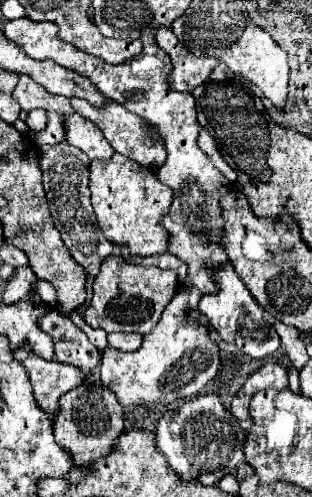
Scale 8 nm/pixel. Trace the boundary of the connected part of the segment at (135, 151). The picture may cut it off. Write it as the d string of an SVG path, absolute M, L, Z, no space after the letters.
M72 97L70 103L72 103L72 109L74 109L76 113L88 117L92 123L98 125L98 129L104 133L104 137L108 139L108 143L114 147L116 153L120 153L120 155L124 155L124 157L128 157L128 159L132 159L132 161L144 165L144 167L154 167L154 165L160 167L160 163L164 163L166 153L164 153L162 143L160 143L156 137L150 139L150 135L148 135L148 131L150 131L148 125L146 125L142 119L138 119L136 115L128 113L128 111L126 111L124 107L120 107L116 101L106 99L102 107L92 107L86 99Z

